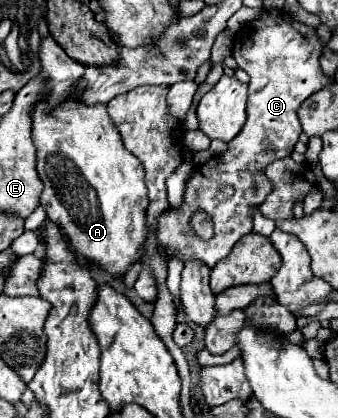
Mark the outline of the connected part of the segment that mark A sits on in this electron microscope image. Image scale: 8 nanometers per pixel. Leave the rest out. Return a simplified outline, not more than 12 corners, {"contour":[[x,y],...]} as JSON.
{"contour":[[105,103],[33,105],[47,219],[111,275],[139,261],[145,171]]}

